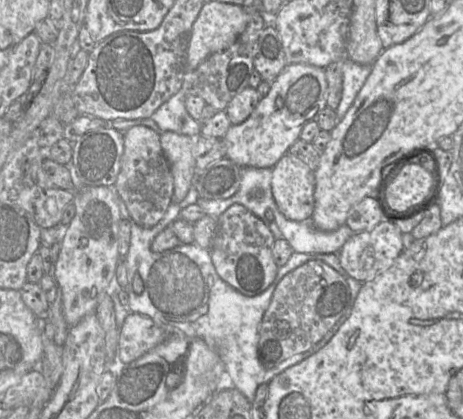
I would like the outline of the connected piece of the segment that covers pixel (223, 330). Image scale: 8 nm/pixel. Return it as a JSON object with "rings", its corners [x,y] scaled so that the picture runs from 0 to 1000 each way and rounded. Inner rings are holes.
{"rings":[[[248,453],[246,461],[263,523],[283,535],[279,597],[261,621],[274,642],[276,675],[263,687],[279,706],[279,742],[326,759],[359,788],[391,790],[406,804],[438,809],[479,857],[486,871],[486,909],[518,933],[540,962],[546,959],[564,916],[579,916],[620,878],[693,835],[756,754],[760,735],[752,721],[743,752],[683,823],[661,840],[613,859],[592,878],[572,881],[555,852],[557,790],[598,683],[598,666],[592,666],[566,699],[531,706],[477,666],[458,625],[451,594],[413,580],[389,582],[352,601],[330,601],[324,587],[333,568],[384,518],[376,520],[374,506],[365,506],[330,542],[309,544],[287,527],[255,461]],[[289,656],[300,656],[309,673],[311,692],[305,702],[294,702],[287,692]]]}

